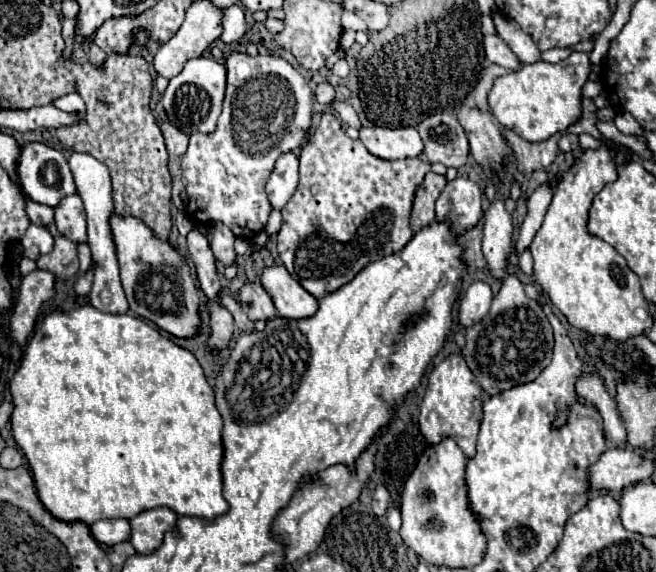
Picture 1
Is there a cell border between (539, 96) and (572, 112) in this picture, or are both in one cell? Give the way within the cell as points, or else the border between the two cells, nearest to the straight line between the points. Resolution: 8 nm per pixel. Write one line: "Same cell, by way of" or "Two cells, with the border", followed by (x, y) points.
Same cell, by way of (553, 111)

